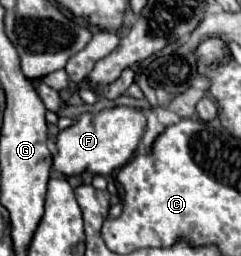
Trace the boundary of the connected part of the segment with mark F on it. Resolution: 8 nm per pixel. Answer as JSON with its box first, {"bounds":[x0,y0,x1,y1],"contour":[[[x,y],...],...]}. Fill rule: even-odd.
{"bounds":[52,105,146,177],"contour":[[[116,105],[100,113],[84,113],[72,127],[58,133],[58,153],[52,157],[52,167],[64,173],[66,177],[80,175],[86,169],[90,169],[90,173],[94,175],[108,175],[114,169],[126,165],[126,161],[130,161],[130,157],[138,149],[144,129],[146,115],[142,113],[142,109],[136,107]]]}

